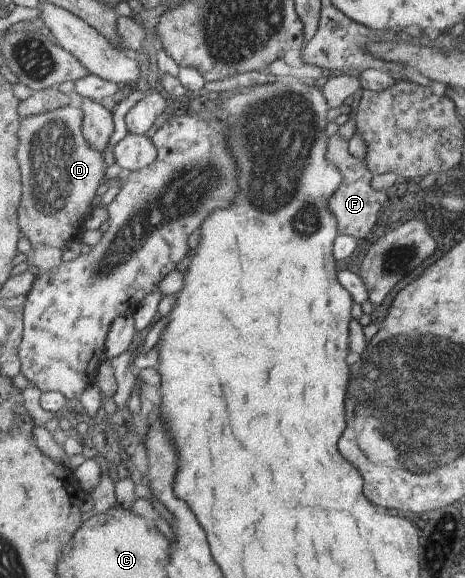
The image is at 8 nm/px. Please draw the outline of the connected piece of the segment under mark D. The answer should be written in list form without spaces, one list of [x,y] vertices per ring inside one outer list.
[[[66,106],[54,112],[30,116],[22,122],[18,162],[22,162],[24,198],[20,206],[19,225],[32,249],[39,245],[66,249],[86,231],[85,220],[99,205],[98,184],[107,175],[103,152],[90,146],[83,133],[84,110]]]

